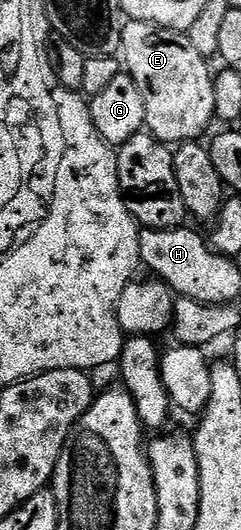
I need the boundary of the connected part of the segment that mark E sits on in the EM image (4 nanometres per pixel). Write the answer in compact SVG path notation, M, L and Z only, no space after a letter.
M128 20L125 25L118 48L127 75L132 76L138 90L142 90L147 131L169 146L199 141L200 135L216 120L216 81L214 72L208 69L209 61L194 50L194 42L190 42L183 31L141 20Z

